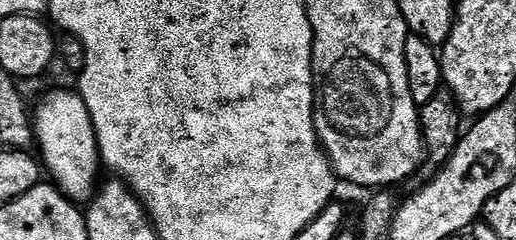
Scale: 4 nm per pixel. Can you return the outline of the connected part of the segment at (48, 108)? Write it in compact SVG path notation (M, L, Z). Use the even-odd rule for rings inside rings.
M53 90L38 106L35 106L35 142L39 147L41 145L40 161L44 169L55 183L58 190L66 198L78 203L85 204L92 199L98 185L99 177L97 173L102 173L103 163L101 153L97 147L97 137L95 128L91 124L91 112L87 112L87 104L82 100L80 93L69 90Z

